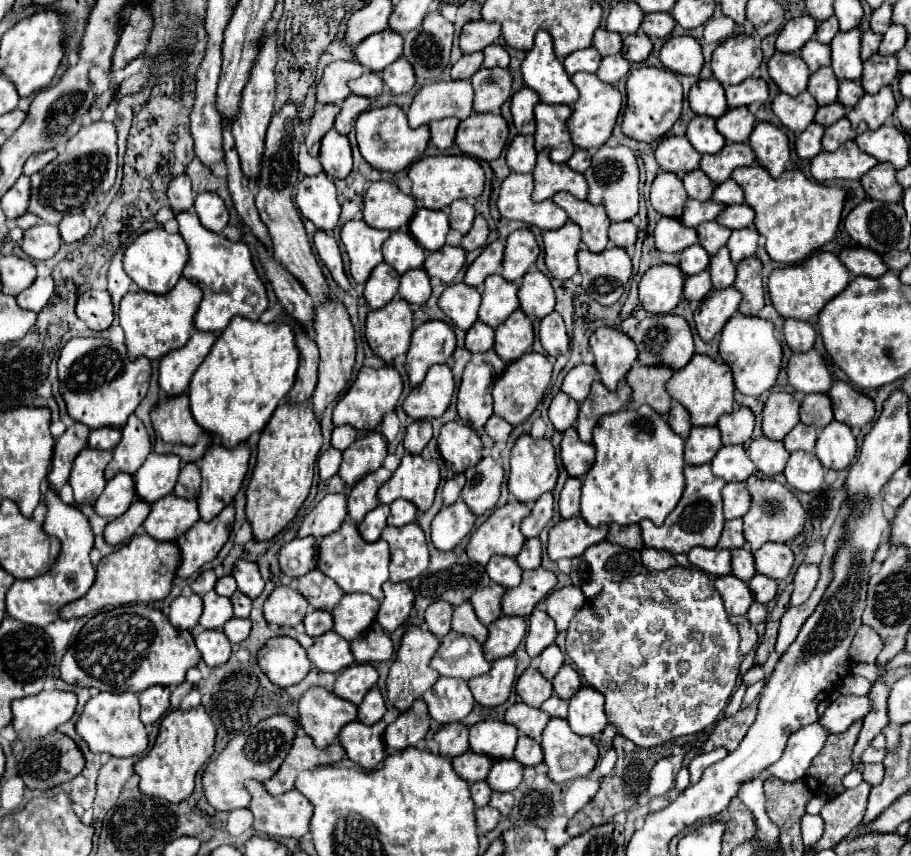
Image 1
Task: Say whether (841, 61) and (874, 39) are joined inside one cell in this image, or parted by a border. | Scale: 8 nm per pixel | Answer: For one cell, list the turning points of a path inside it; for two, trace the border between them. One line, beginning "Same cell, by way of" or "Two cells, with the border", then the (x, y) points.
Two cells, with the border (863, 33), (861, 37), (860, 50), (860, 56), (863, 61)

